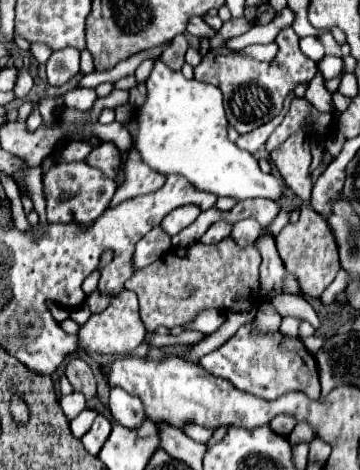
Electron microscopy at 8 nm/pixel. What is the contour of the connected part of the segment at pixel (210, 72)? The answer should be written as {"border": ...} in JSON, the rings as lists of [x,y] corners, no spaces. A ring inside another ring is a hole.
{"border":[[[287,27],[277,35],[279,53],[275,55],[273,63],[261,63],[247,55],[217,55],[207,53],[203,61],[195,67],[195,79],[203,83],[217,85],[223,91],[223,105],[227,111],[227,121],[233,125],[241,135],[261,127],[263,123],[271,121],[281,113],[285,95],[295,89],[301,81],[311,81],[317,73],[317,63],[311,61],[301,49],[299,49],[299,37],[297,33]]]}

